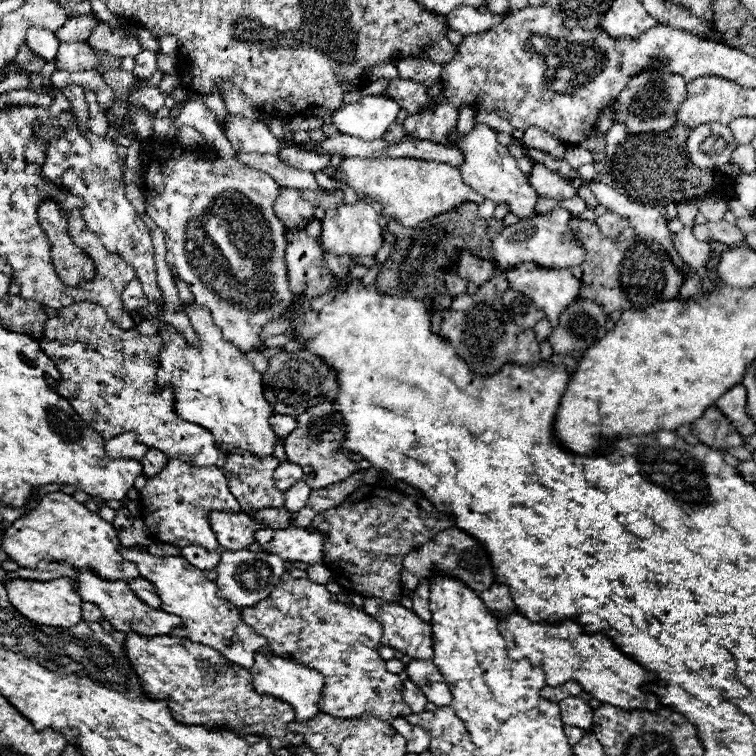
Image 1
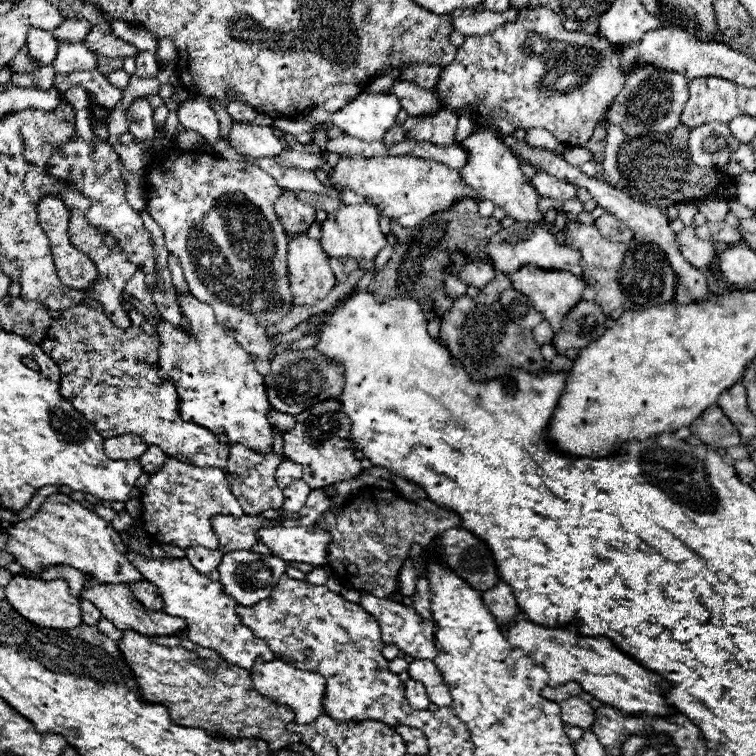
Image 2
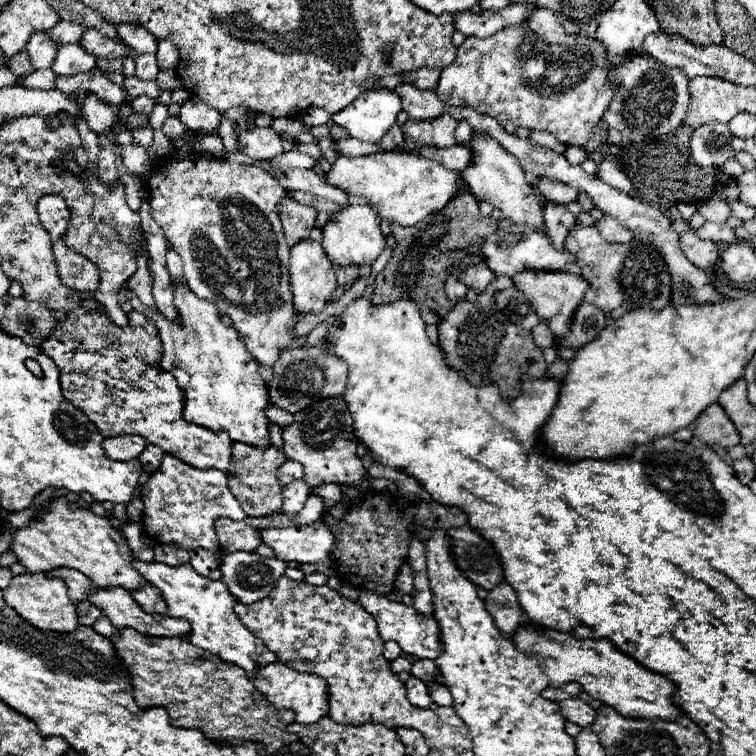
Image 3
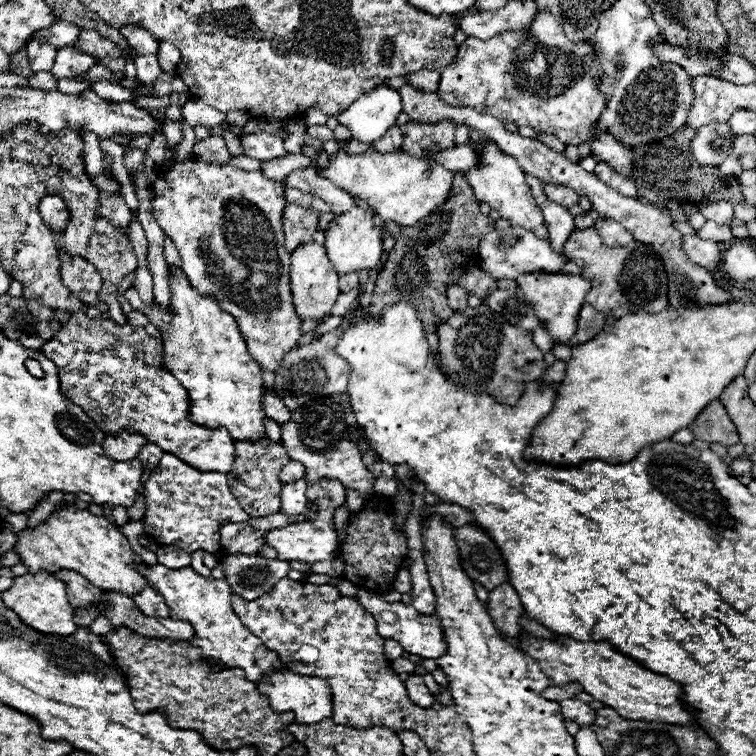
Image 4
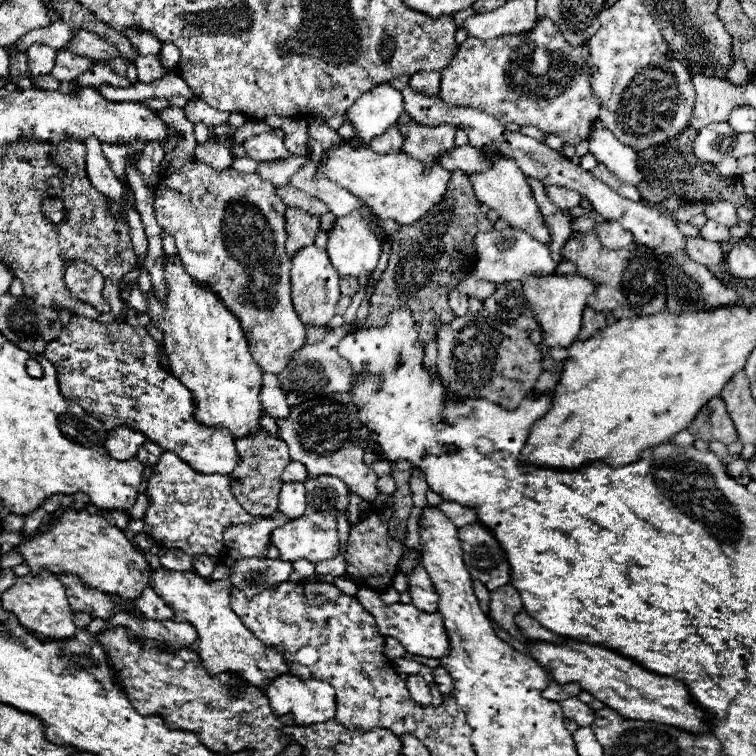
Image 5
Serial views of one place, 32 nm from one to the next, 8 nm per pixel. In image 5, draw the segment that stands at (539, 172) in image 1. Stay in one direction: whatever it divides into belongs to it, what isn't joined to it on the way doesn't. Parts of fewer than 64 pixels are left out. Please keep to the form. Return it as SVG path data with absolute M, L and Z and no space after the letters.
M546 186L544 190L546 190L548 198L550 198L556 206L566 208L566 210L578 206L580 200L582 200L582 196L580 196L576 190L568 190L568 188L560 188L560 186Z

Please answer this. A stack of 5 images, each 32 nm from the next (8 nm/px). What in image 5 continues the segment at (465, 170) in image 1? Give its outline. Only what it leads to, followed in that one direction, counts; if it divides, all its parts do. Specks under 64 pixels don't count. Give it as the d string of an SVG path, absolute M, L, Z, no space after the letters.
M486 152L486 156L488 156L488 160L492 160L492 168L486 170L486 172L470 174L470 182L472 182L472 188L474 188L478 202L488 204L492 210L496 210L498 216L510 224L510 228L526 230L536 240L550 244L548 224L546 224L540 208L536 206L534 198L530 196L530 186L526 184L526 176L520 172L516 162L512 158L504 158L496 152Z

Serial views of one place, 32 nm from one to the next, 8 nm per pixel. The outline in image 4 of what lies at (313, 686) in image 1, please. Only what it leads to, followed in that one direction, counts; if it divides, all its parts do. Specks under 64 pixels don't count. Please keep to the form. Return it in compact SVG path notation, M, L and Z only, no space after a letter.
M278 668L278 670L268 670L264 674L264 680L256 682L256 688L264 696L268 696L268 702L276 712L292 710L296 714L296 724L316 724L316 722L332 716L330 686L318 676L302 676L302 674L294 674L288 668Z

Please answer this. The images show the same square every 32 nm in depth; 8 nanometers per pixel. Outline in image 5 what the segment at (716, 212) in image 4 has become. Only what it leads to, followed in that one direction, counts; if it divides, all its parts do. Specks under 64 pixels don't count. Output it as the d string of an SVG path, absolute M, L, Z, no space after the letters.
M718 200L718 202L708 202L706 208L704 208L704 214L708 220L716 220L724 226L734 226L738 222L736 218L736 208L732 202L726 202L726 200Z

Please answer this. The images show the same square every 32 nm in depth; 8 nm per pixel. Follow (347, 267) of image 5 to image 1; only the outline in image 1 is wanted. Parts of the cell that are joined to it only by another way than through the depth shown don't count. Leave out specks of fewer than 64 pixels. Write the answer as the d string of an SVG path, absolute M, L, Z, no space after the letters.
M360 200L354 204L340 204L326 210L322 220L322 246L340 256L376 256L382 246L382 230L378 226L378 208Z

